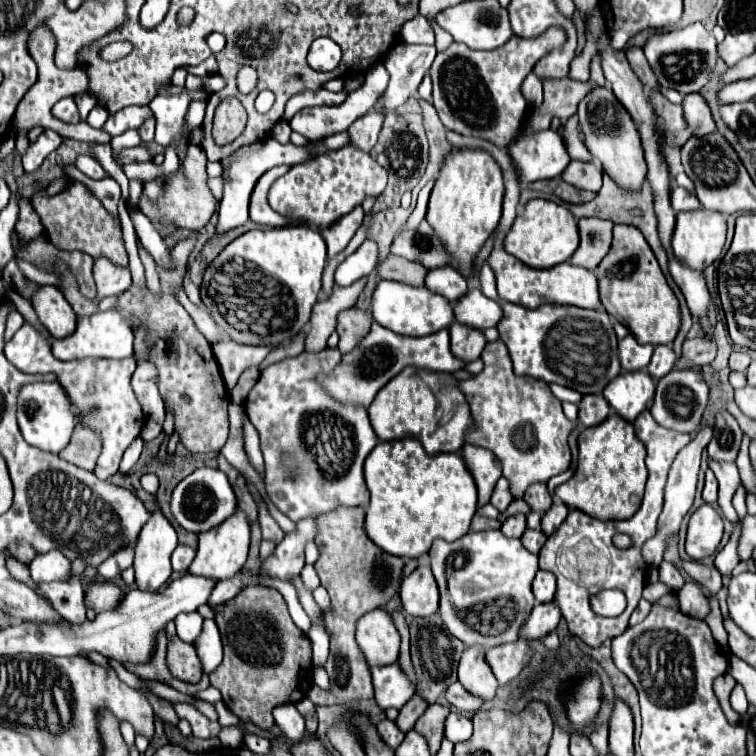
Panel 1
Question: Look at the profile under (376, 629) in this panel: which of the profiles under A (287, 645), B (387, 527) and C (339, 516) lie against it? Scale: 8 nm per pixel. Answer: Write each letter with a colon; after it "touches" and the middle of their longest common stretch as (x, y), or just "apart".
A: apart
B: apart
C: touches (355, 635)

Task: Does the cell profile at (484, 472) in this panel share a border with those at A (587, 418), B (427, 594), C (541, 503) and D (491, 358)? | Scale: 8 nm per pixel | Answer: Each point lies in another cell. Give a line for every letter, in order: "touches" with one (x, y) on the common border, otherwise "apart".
A: apart
B: apart
C: apart
D: touches (491, 452)

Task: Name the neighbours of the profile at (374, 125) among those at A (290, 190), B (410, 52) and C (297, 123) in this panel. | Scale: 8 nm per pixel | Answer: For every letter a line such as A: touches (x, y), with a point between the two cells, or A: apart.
A: touches (359, 148)
B: touches (382, 108)
C: touches (360, 116)

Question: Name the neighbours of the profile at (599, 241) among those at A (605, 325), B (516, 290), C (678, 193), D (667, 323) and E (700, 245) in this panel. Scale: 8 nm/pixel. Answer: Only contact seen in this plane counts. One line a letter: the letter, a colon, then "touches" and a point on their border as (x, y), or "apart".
A: apart
B: touches (580, 266)
C: apart
D: touches (609, 249)
E: apart

